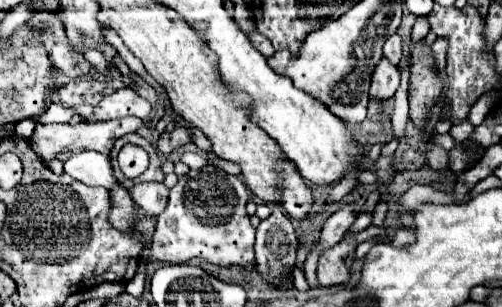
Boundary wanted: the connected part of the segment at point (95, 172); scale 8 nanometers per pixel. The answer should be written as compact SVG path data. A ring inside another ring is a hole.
M81 151L77 155L71 155L65 161L65 173L85 185L95 185L105 189L113 189L113 185L119 185L113 175L109 155L97 151Z

